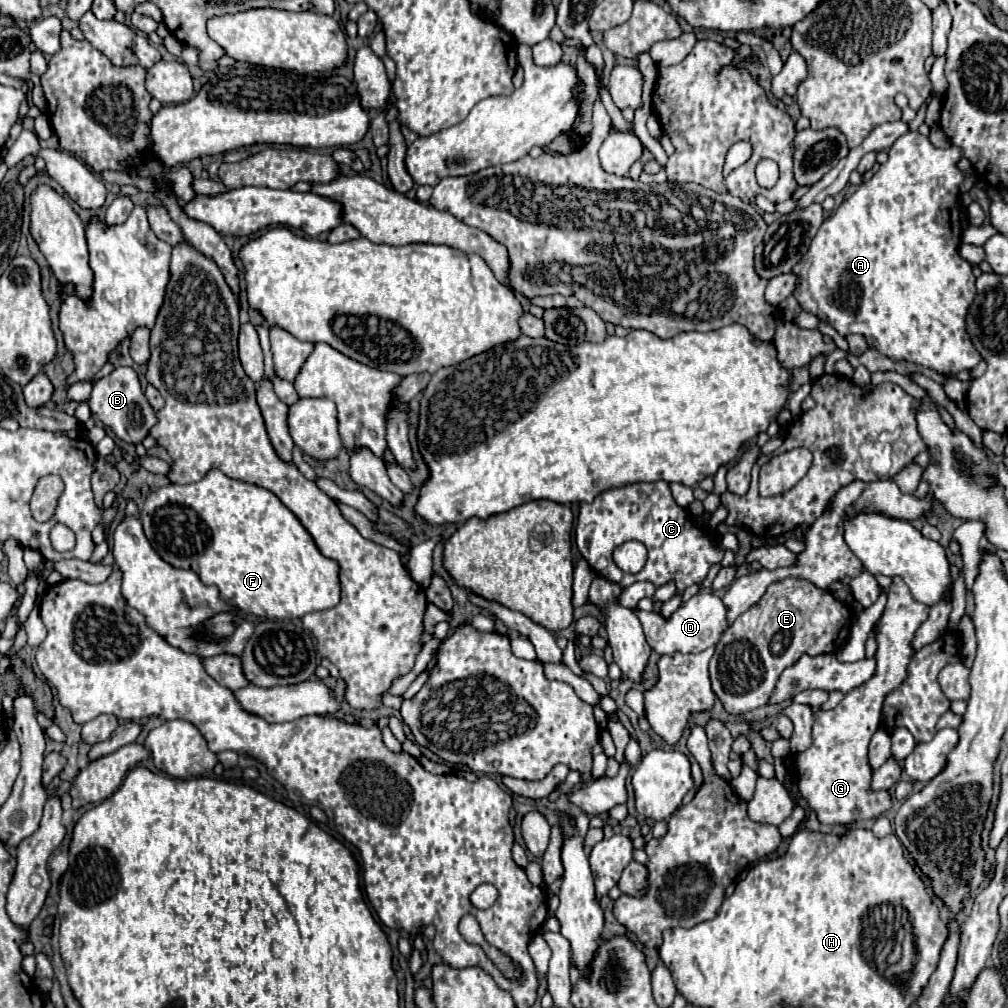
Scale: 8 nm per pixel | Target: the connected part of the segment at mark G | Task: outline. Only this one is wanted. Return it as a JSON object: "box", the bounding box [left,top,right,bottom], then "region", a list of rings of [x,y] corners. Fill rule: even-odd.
{"box":[786,576,930,824],"region":[[[894,576],[888,588],[888,604],[874,628],[878,644],[874,676],[846,694],[836,708],[828,712],[814,708],[812,746],[802,754],[790,754],[786,758],[788,770],[798,774],[800,794],[808,800],[822,824],[852,824],[876,818],[890,808],[890,794],[886,790],[870,792],[872,768],[868,766],[868,744],[880,726],[880,710],[886,694],[896,690],[908,676],[908,664],[914,658],[912,640],[928,618],[928,612],[930,608],[926,604],[912,598],[904,580]]]}

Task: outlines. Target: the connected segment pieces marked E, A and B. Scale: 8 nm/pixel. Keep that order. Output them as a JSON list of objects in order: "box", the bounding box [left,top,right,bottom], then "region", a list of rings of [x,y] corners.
[{"box":[710,578,850,716],"region":[[[784,578],[768,586],[766,594],[746,610],[736,622],[722,634],[720,642],[716,644],[716,652],[710,660],[710,680],[712,690],[722,702],[724,710],[732,716],[742,716],[758,706],[764,706],[776,686],[776,678],[782,674],[786,666],[792,666],[800,654],[824,654],[836,652],[850,632],[850,610],[846,604],[838,602],[828,590],[816,588],[812,582],[802,578]]]},{"box":[794,132,980,376],"region":[[[908,132],[902,138],[898,138],[890,152],[888,160],[880,166],[880,170],[864,182],[848,200],[844,200],[820,226],[816,238],[810,244],[810,250],[804,258],[810,260],[808,268],[808,286],[798,284],[794,290],[794,296],[802,304],[802,308],[810,314],[814,314],[818,320],[828,322],[838,330],[838,334],[848,336],[848,334],[860,334],[866,338],[868,346],[878,350],[882,356],[888,356],[890,360],[904,360],[912,364],[920,364],[924,368],[932,368],[936,372],[942,372],[944,376],[956,376],[962,370],[972,370],[980,362],[980,352],[972,344],[972,338],[968,334],[966,326],[966,316],[968,308],[974,302],[976,296],[976,286],[974,286],[974,274],[972,266],[960,258],[958,246],[962,242],[962,224],[960,224],[960,204],[958,204],[958,194],[960,194],[960,184],[962,184],[962,172],[956,168],[956,162],[962,158],[962,150],[956,150],[956,146],[950,146],[946,150],[934,148],[928,140],[928,136],[922,136],[920,132]]]},{"box":[88,366,156,444],"region":[[[128,366],[116,368],[108,376],[100,378],[92,388],[92,396],[90,396],[88,404],[90,404],[92,414],[96,418],[100,418],[106,426],[110,426],[114,430],[114,434],[128,444],[142,442],[142,438],[148,436],[148,430],[156,424],[156,412],[152,410],[152,406],[148,404],[144,392],[142,392],[138,374],[134,368],[128,368]]]}]

